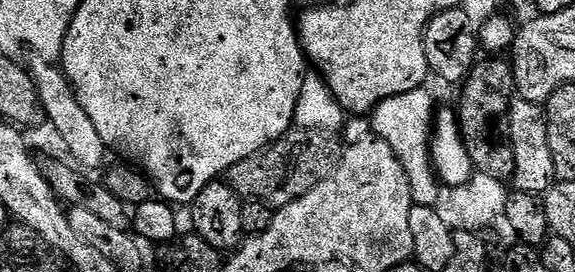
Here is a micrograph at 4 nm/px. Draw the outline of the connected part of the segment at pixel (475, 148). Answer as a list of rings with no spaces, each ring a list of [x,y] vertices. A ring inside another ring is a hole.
[[[476,63],[467,73],[461,87],[463,97],[459,100],[459,108],[457,107],[459,131],[463,133],[463,145],[467,147],[472,165],[495,180],[510,177],[515,171],[513,150],[507,139],[507,112],[516,95],[512,65]]]

